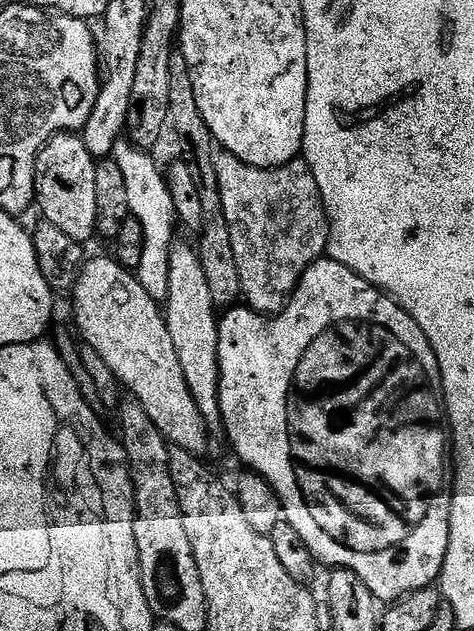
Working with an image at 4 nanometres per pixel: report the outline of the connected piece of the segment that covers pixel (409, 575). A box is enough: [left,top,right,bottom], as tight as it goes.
[218,258,454,602]

